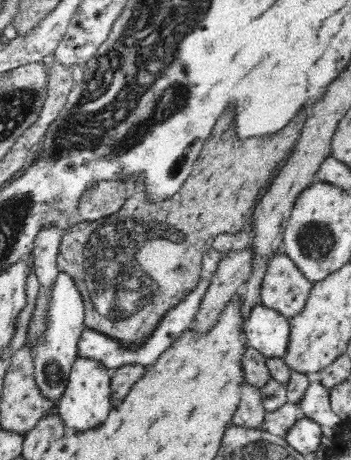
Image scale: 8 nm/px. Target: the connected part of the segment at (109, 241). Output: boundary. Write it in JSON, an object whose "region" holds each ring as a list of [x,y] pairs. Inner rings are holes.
{"region":[[[235,107],[227,108],[219,118],[217,118],[216,125],[213,127],[212,134],[209,135],[208,142],[204,143],[203,149],[198,155],[197,161],[192,167],[192,172],[188,175],[188,178],[181,185],[179,191],[171,199],[165,199],[161,203],[150,203],[150,197],[145,192],[145,182],[139,180],[135,185],[131,185],[129,197],[125,201],[125,204],[121,207],[121,210],[105,216],[103,219],[96,219],[95,221],[80,221],[72,225],[72,228],[63,234],[56,262],[58,269],[61,272],[65,272],[75,280],[79,292],[83,296],[83,303],[85,304],[85,317],[83,323],[85,327],[99,331],[105,335],[114,337],[122,345],[141,345],[147,336],[155,329],[158,321],[165,315],[169,308],[172,308],[175,304],[178,304],[192,289],[197,287],[200,282],[203,255],[206,251],[212,248],[212,243],[220,233],[232,233],[248,229],[247,226],[251,223],[253,209],[255,203],[261,197],[261,191],[265,189],[265,185],[271,181],[273,177],[273,171],[287,160],[287,155],[291,153],[291,149],[295,147],[295,143],[301,136],[304,122],[308,119],[310,111],[305,111],[306,108],[301,109],[297,116],[293,117],[287,124],[287,127],[283,127],[279,133],[275,135],[265,135],[263,137],[251,137],[249,139],[238,139],[237,124],[235,124]]]}

